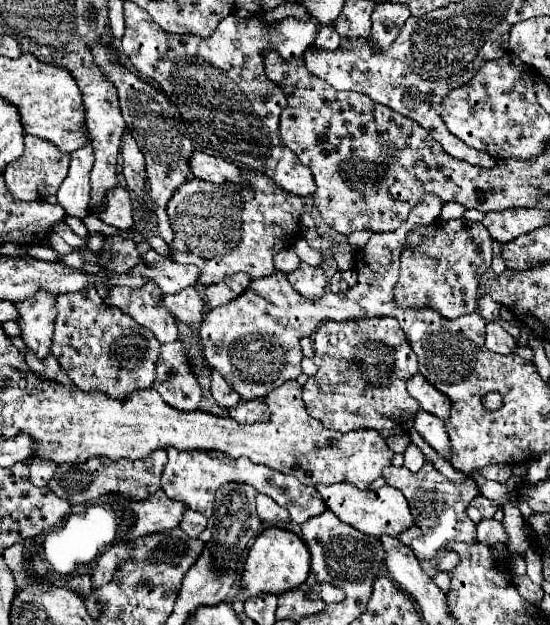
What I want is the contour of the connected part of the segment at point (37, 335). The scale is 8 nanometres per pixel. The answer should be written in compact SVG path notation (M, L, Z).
M38 290L34 298L26 298L22 302L16 302L18 310L18 326L20 326L20 338L28 348L36 354L38 360L44 360L50 354L52 336L54 336L54 322L56 322L56 296L46 294L44 290Z

